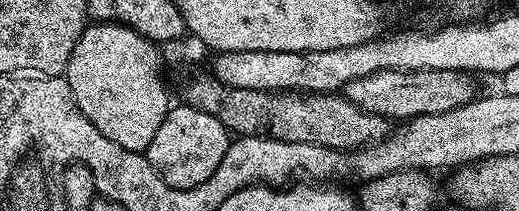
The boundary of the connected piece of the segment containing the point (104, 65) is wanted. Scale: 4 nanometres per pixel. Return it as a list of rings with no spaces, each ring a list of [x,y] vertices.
[[[100,21],[88,24],[81,39],[77,39],[77,47],[73,47],[73,55],[69,55],[65,76],[73,91],[73,99],[77,99],[77,107],[81,107],[85,119],[89,119],[89,123],[93,123],[93,127],[97,127],[105,139],[113,139],[117,147],[125,147],[134,153],[143,153],[149,143],[153,143],[153,135],[157,135],[157,127],[161,127],[169,108],[167,89],[159,74],[163,69],[163,57],[159,49],[156,42],[127,25],[117,21]]]

